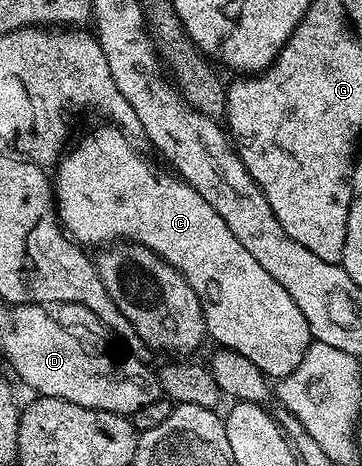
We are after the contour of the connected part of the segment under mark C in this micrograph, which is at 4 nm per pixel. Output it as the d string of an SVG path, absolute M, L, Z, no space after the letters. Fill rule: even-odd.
M104 122L101 128L86 133L77 142L76 148L69 147L61 155L54 168L54 199L61 228L81 246L107 246L123 238L157 252L166 263L183 274L186 282L190 282L202 306L207 335L214 338L219 347L242 354L269 379L281 380L293 373L312 343L306 318L293 298L247 253L226 222L202 198L202 194L198 194L198 190L181 180L179 175L155 168L128 140L131 139L119 128ZM115 140L124 152L111 152L107 148L107 144Z

